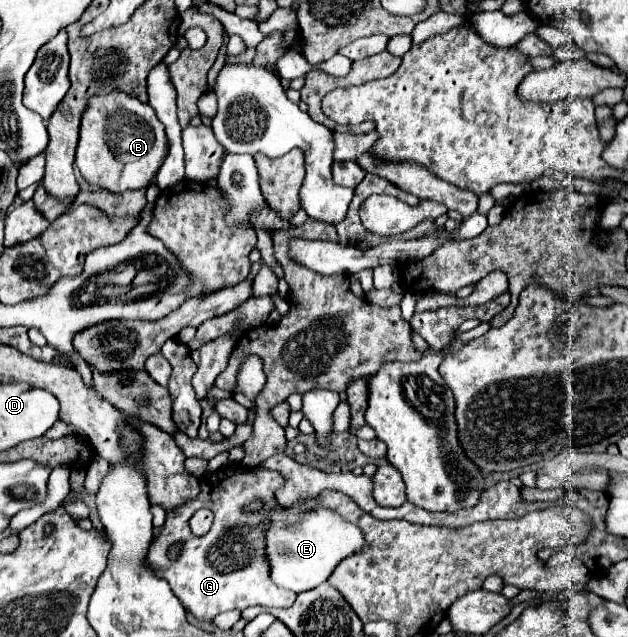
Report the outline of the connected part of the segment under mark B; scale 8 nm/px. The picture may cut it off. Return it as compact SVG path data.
M113 90L107 96L93 96L89 100L81 116L77 146L77 168L89 184L111 192L145 188L151 184L151 178L161 168L165 156L165 126L149 104L143 104L135 96L119 90Z

